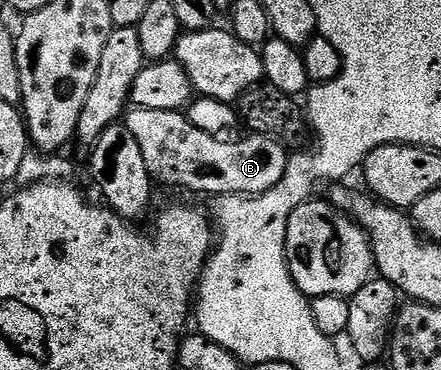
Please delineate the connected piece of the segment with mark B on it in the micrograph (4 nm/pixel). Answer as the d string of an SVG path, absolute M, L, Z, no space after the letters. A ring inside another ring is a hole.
M131 108L125 114L124 124L132 131L132 139L140 143L144 163L148 166L151 182L167 185L170 189L187 189L190 193L218 193L239 197L261 197L269 194L282 181L288 160L288 149L281 140L263 133L251 132L243 141L230 141L208 135L193 125L185 112L156 111L155 109Z

